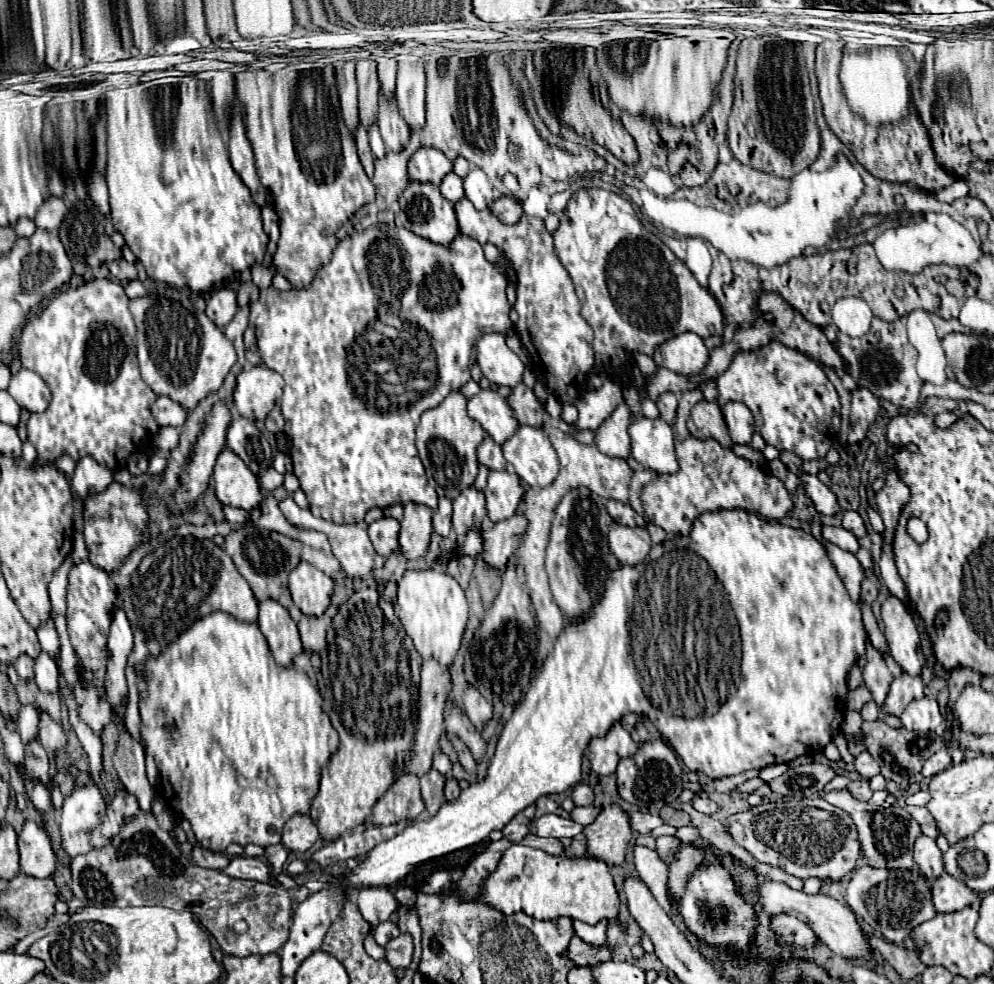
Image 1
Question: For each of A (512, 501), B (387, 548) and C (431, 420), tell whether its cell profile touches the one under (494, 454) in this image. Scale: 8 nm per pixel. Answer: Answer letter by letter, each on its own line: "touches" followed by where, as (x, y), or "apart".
A: touches (498, 470)
B: apart
C: touches (477, 448)

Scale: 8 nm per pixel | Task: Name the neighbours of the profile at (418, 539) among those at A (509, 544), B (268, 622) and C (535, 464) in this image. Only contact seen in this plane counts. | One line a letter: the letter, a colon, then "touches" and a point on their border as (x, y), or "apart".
A: apart
B: apart
C: apart

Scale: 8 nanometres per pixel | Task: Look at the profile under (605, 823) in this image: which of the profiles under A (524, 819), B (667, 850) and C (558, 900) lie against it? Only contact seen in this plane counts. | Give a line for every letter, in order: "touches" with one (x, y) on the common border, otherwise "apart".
A: apart
B: apart
C: touches (598, 859)

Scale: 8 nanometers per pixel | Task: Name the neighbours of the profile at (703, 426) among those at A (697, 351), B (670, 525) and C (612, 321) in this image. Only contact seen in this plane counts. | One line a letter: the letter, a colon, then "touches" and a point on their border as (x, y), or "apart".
A: apart
B: touches (713, 439)
C: apart

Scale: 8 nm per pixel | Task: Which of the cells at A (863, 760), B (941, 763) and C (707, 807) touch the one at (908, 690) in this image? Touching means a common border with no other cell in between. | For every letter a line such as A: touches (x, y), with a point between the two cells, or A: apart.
A: apart
B: apart
C: apart

